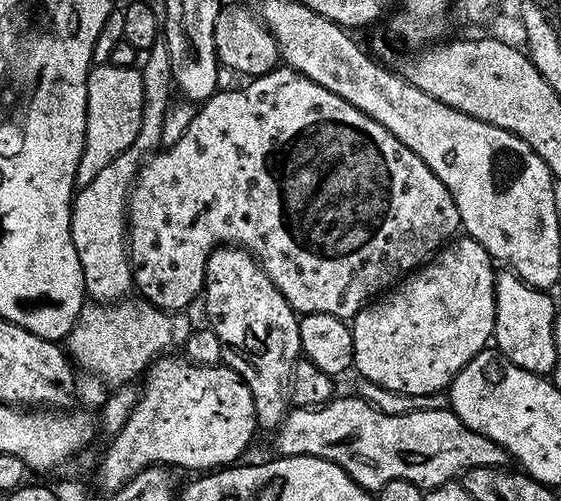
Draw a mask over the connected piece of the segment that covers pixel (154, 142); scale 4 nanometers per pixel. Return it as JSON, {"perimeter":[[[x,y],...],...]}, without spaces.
{"perimeter":[[[162,29],[156,36],[156,42],[150,45],[149,60],[142,71],[145,84],[143,130],[135,146],[129,152],[124,152],[114,164],[107,166],[107,170],[103,170],[95,182],[80,189],[73,202],[75,250],[79,250],[79,262],[83,262],[86,293],[99,304],[116,303],[126,297],[124,295],[129,288],[131,290],[134,287],[131,257],[127,251],[127,201],[131,181],[136,177],[143,158],[162,147],[163,122],[171,111],[169,102],[173,84],[175,88],[175,74],[169,52],[173,36],[172,30]]]}

